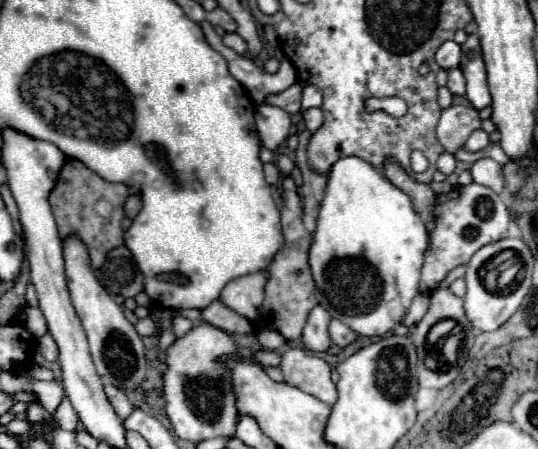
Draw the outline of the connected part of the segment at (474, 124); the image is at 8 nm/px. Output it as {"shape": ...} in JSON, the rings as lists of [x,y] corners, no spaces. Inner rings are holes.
{"shape":[[[457,104],[441,112],[441,118],[437,124],[437,138],[449,154],[455,154],[465,146],[467,138],[479,128],[481,128],[479,112],[471,106]]]}

